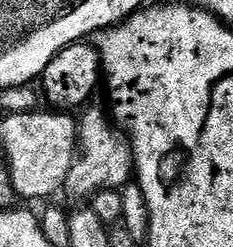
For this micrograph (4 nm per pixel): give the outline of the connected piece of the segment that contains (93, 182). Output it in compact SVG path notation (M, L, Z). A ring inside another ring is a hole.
M97 107L88 108L81 116L78 122L79 140L78 146L80 153L77 160L70 169L69 175L66 177L64 185L64 192L69 193L73 197L89 197L93 193L101 189L115 189L115 191L122 190L125 185L130 182L133 175L132 150L130 144L126 141L124 136L118 135L112 131L104 113Z

